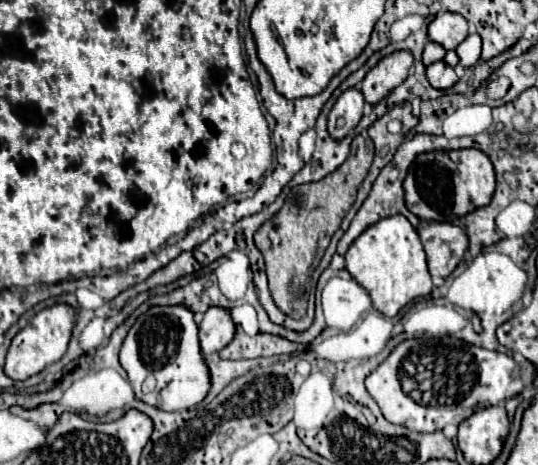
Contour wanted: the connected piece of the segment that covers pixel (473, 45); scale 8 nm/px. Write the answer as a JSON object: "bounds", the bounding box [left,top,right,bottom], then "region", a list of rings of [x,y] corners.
{"bounds":[455,32,481,68],"region":[[[471,32],[455,50],[461,58],[461,64],[465,68],[471,68],[473,64],[477,64],[479,56],[481,56],[481,36],[477,32]]]}

